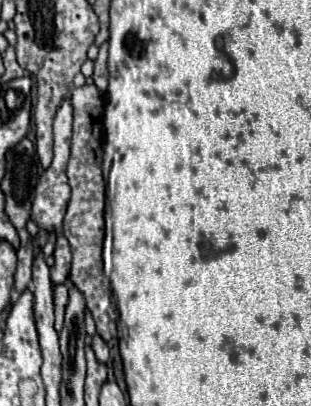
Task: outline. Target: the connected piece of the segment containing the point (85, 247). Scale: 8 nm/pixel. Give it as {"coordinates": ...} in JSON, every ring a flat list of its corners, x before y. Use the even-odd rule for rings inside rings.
{"coordinates":[[80,86,72,90,74,108,74,136,70,146,68,180,72,188,72,198,64,216,62,232,72,248,72,270,70,282,84,292,86,304,96,320,96,332,108,342,116,336,118,310,114,308,108,280,102,270,102,242,104,242,104,178,102,178,102,114,104,114,104,94,96,86]]}

